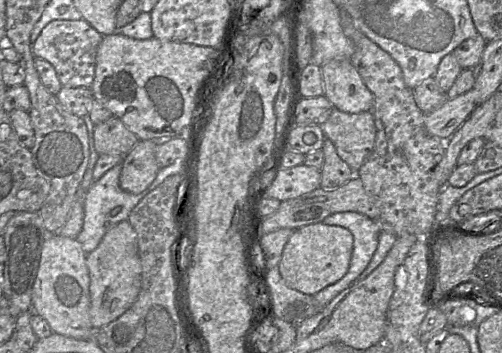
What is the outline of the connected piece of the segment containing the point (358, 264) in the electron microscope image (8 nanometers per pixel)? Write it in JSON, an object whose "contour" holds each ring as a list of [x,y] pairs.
{"contour":[[[353,211],[331,214],[322,222],[348,229],[353,235],[354,245],[347,273],[336,283],[325,287],[313,296],[316,311],[321,311],[340,292],[350,287],[367,268],[378,247],[382,231],[379,221]]]}

